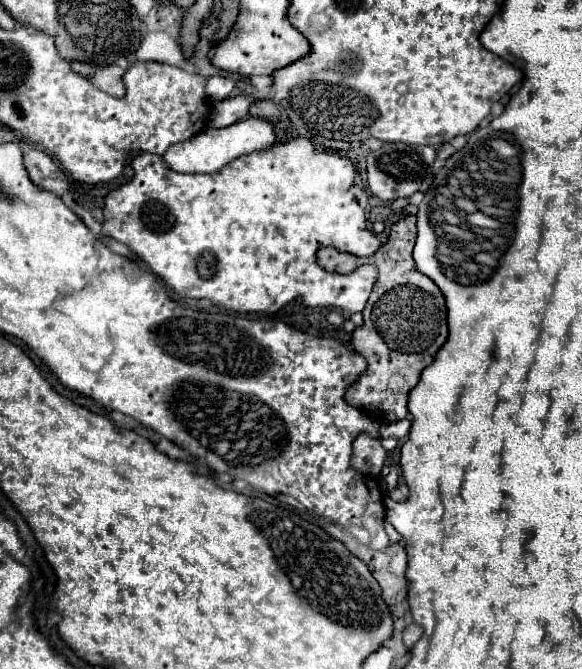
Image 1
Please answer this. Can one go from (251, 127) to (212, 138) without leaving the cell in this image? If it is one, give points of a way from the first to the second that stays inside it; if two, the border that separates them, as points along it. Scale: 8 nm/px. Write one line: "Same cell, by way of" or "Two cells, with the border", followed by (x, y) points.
Same cell, by way of (231, 137)

